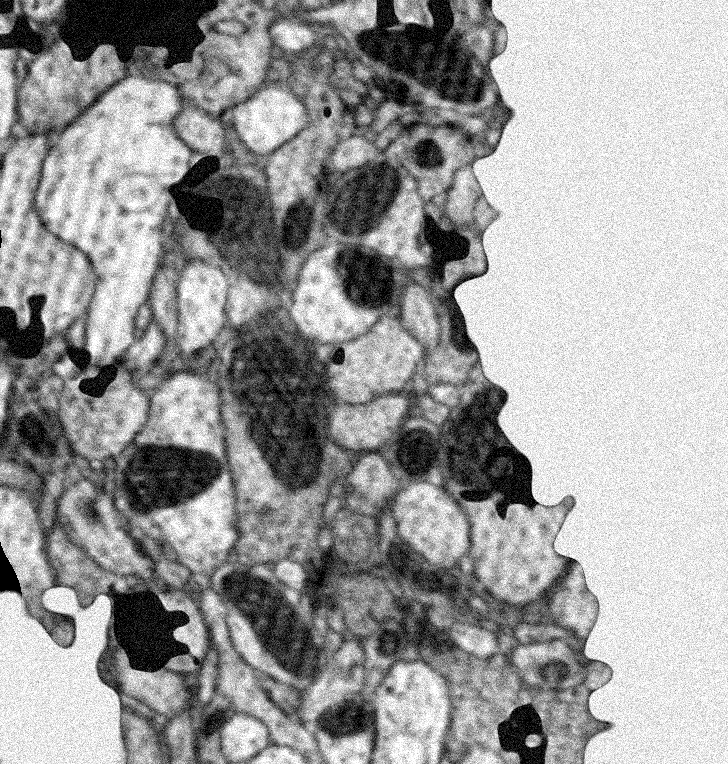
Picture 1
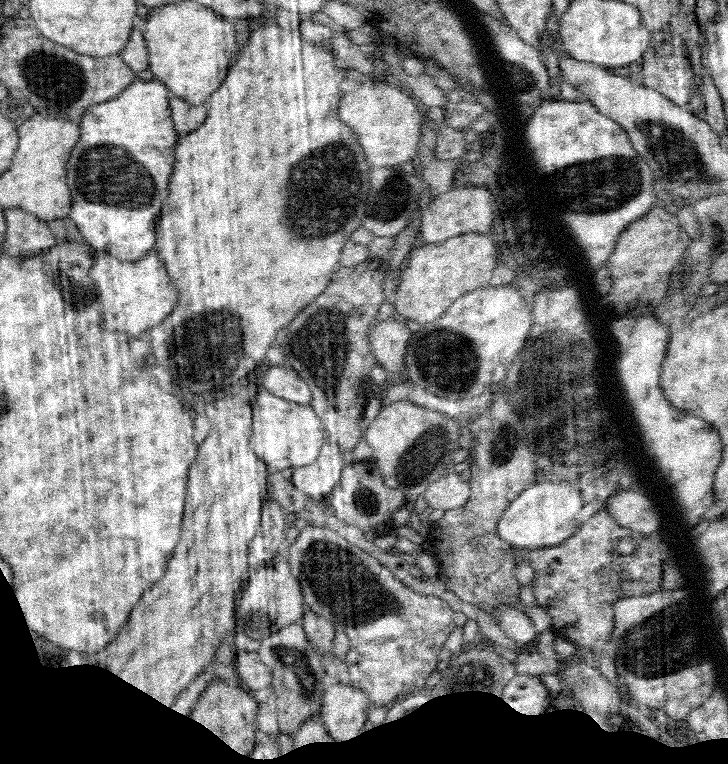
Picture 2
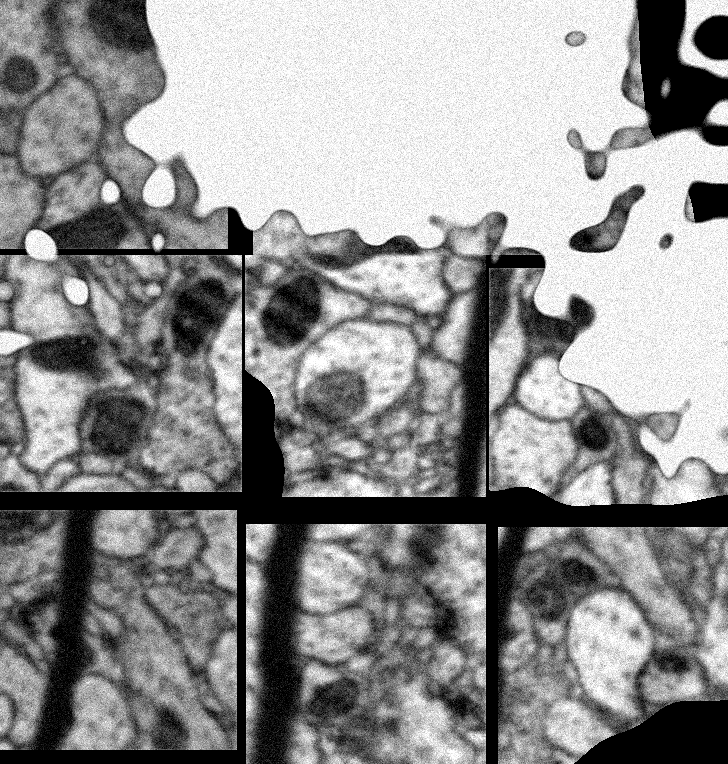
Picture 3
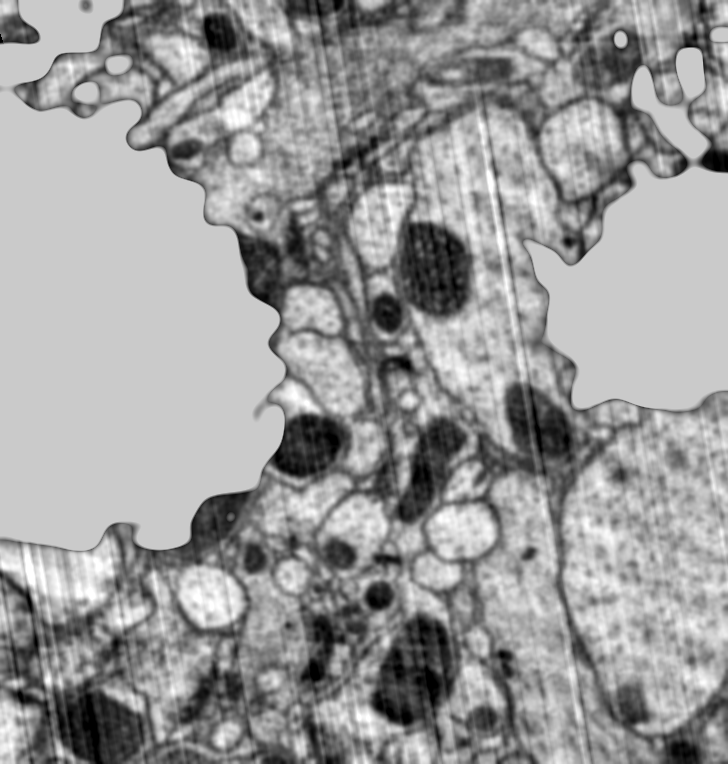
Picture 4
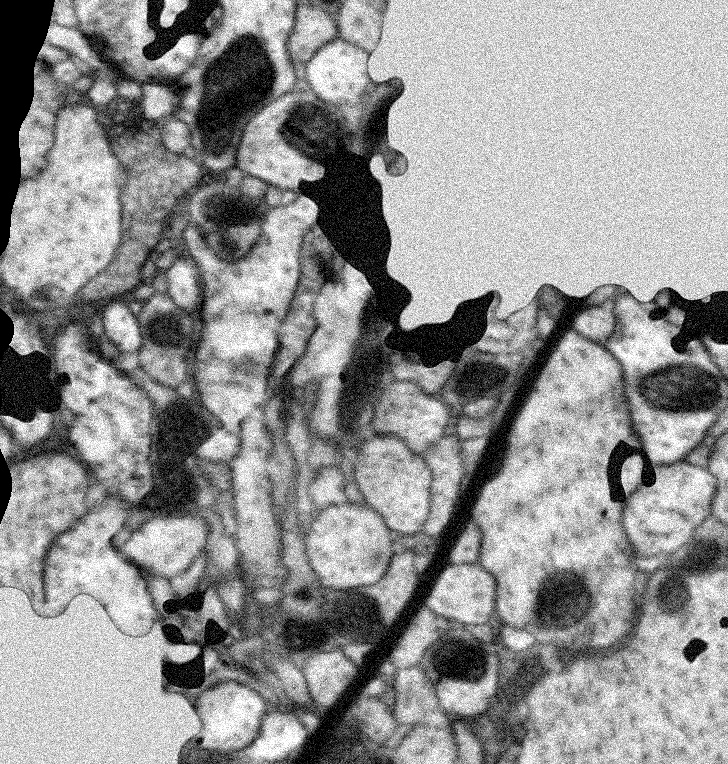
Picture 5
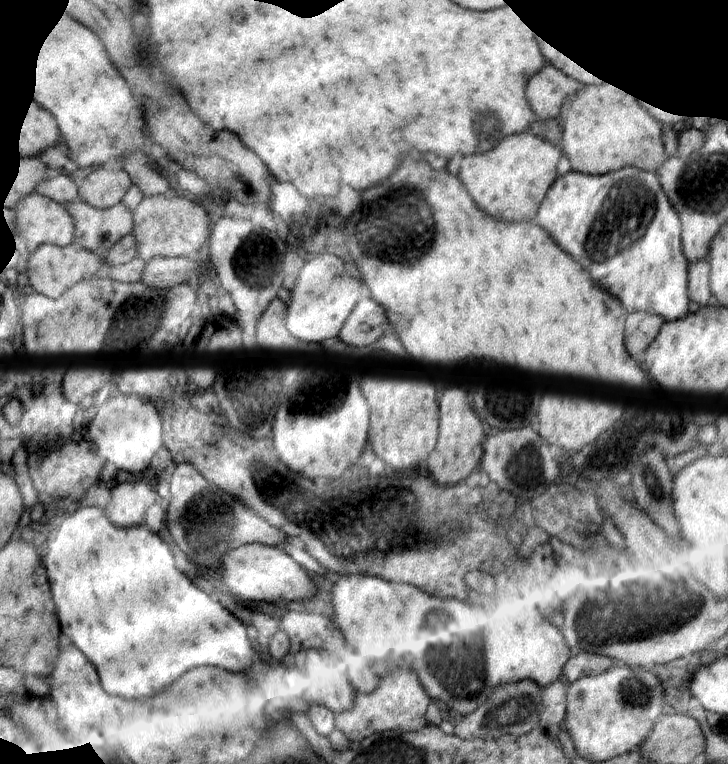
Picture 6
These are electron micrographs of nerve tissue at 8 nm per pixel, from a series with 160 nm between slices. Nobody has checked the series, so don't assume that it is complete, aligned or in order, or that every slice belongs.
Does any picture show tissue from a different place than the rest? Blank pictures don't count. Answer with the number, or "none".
none

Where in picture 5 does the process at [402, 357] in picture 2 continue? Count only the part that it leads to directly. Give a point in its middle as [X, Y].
[446, 466]

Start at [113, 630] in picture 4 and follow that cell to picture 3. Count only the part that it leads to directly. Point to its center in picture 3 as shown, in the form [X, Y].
[183, 544]

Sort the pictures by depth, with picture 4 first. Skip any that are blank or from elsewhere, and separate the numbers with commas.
4, 2, 1, 6, 3, 5

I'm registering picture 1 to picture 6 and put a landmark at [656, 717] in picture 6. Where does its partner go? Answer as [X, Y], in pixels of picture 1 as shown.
[194, 676]

